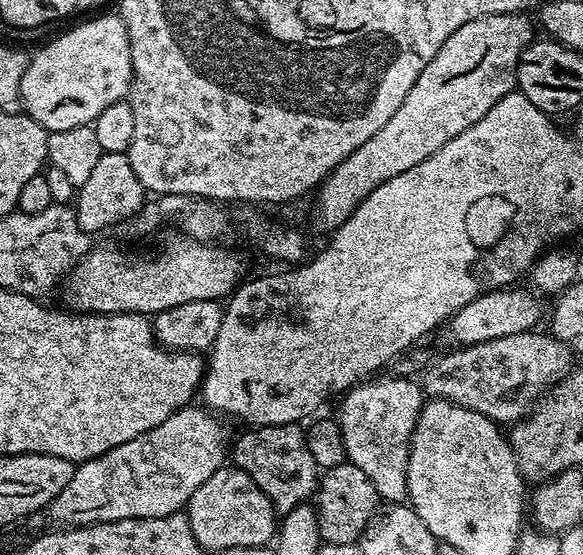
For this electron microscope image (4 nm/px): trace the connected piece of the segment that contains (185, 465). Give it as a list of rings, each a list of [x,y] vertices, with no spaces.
[[[196,408],[179,409],[170,415],[170,419],[166,419],[166,423],[138,435],[138,439],[130,439],[130,443],[122,443],[106,451],[106,455],[79,462],[70,483],[66,483],[66,487],[62,487],[62,491],[48,504],[46,516],[57,521],[57,526],[75,527],[110,523],[118,519],[165,517],[181,512],[187,506],[190,495],[194,495],[194,491],[198,491],[198,487],[202,487],[214,471],[225,468],[230,453],[230,437],[228,441],[228,429],[223,425],[225,422],[207,408]]]

